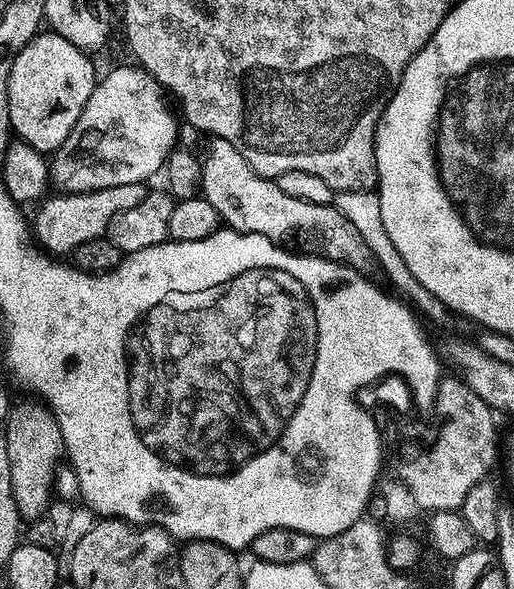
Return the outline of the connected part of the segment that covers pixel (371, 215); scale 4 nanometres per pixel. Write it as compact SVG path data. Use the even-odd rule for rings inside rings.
M344 190L338 191L333 198L333 202L338 211L361 233L361 238L365 244L369 245L369 250L375 256L376 265L382 268L388 280L394 288L411 303L409 303L417 312L418 310L431 322L439 324L447 323L453 318L451 311L445 306L437 296L431 292L419 280L417 280L397 252L396 246L389 240L388 232L384 228L384 222L380 214L380 200L376 191L370 190Z

